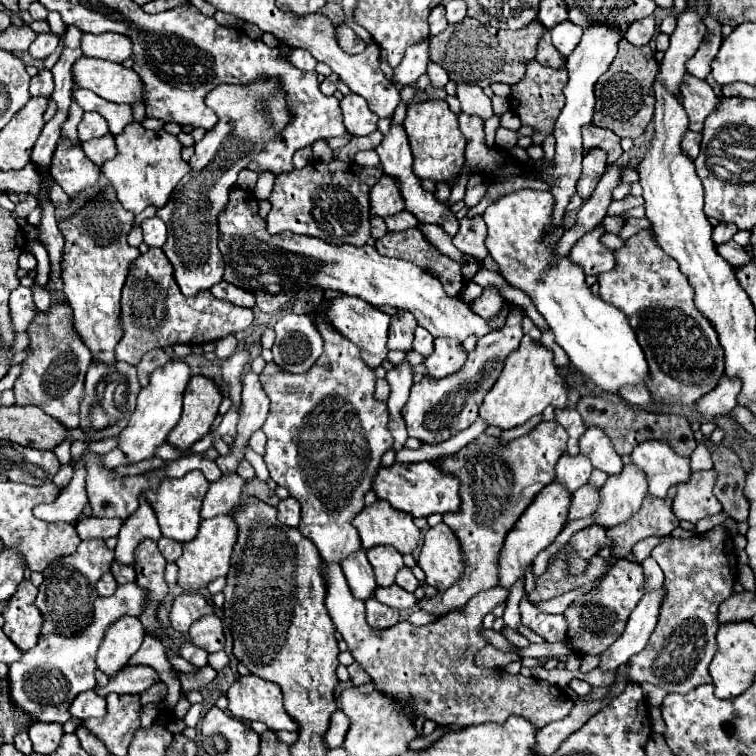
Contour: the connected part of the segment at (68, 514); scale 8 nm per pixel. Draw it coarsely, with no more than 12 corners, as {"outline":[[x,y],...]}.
{"outline":[[85,470],[33,514],[47,522],[77,522],[85,506]]}

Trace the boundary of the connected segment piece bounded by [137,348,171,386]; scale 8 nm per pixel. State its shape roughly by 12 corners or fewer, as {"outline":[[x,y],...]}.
{"outline":[[161,348],[147,352],[137,364],[139,384],[149,384],[155,368],[171,356]]}

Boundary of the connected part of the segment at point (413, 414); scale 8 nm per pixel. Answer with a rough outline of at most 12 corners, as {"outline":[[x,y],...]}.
{"outline":[[523,310],[477,340],[453,376],[425,376],[401,410],[409,436],[449,440],[523,338]]}

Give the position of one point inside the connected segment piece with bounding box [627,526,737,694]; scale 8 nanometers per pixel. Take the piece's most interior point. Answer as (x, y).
(700, 571)

